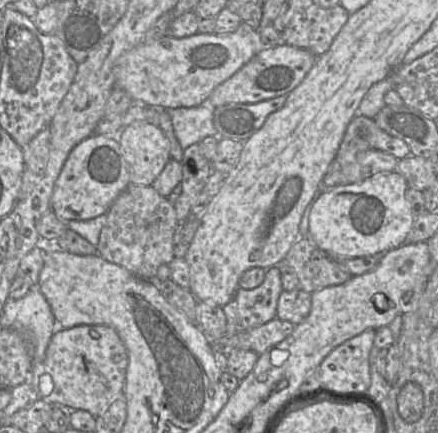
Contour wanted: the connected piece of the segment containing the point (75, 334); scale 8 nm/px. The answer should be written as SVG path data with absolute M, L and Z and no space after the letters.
M79 325L57 328L51 336L42 363L33 363L27 382L39 390L39 377L48 373L54 388L48 396L41 397L48 403L65 409L86 410L97 417L107 411L118 397L123 396L126 371L129 363L127 349L117 332L106 325Z

